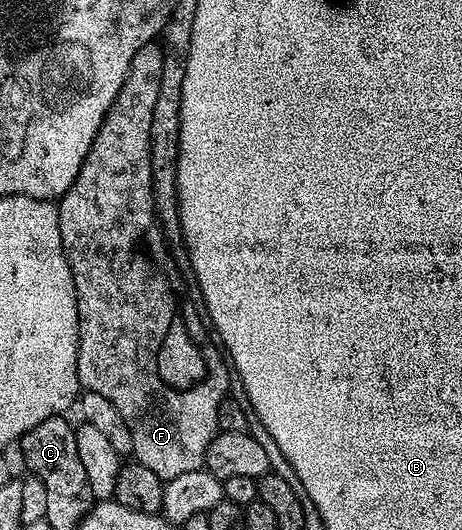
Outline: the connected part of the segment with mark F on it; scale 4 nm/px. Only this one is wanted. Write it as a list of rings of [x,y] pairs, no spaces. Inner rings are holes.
[[[155,42],[140,46],[140,50],[136,52],[136,58],[132,58],[124,86],[120,86],[120,94],[116,94],[116,102],[112,102],[112,106],[92,142],[92,150],[88,150],[88,154],[80,166],[80,174],[76,174],[72,186],[57,201],[57,205],[62,254],[66,257],[70,267],[78,299],[78,383],[85,391],[100,392],[110,399],[112,406],[116,406],[120,418],[124,418],[124,422],[132,434],[133,459],[147,467],[148,470],[152,470],[153,474],[158,475],[165,482],[176,478],[176,474],[188,474],[188,470],[196,470],[205,465],[208,446],[212,442],[212,438],[219,433],[218,411],[221,404],[228,399],[229,392],[226,391],[230,388],[232,372],[228,367],[228,360],[223,349],[216,343],[215,337],[208,331],[207,325],[205,323],[203,323],[204,325],[197,324],[199,309],[196,304],[196,309],[194,309],[193,302],[186,297],[182,276],[178,273],[177,266],[174,265],[174,256],[170,253],[169,246],[166,245],[165,234],[162,233],[163,221],[159,219],[158,211],[154,209],[152,114],[156,111],[156,97],[160,94],[160,78],[163,74],[164,53],[161,43]]]

